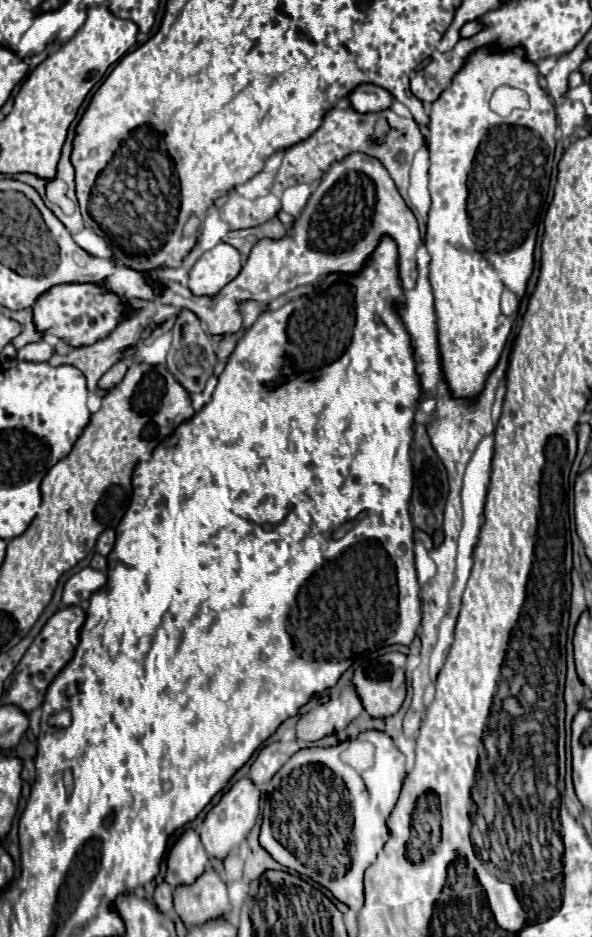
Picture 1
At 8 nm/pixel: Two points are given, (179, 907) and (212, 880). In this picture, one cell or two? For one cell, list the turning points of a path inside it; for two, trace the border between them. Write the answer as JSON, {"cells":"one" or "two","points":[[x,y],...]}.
{"cells":"one","points":[[185,901]]}

